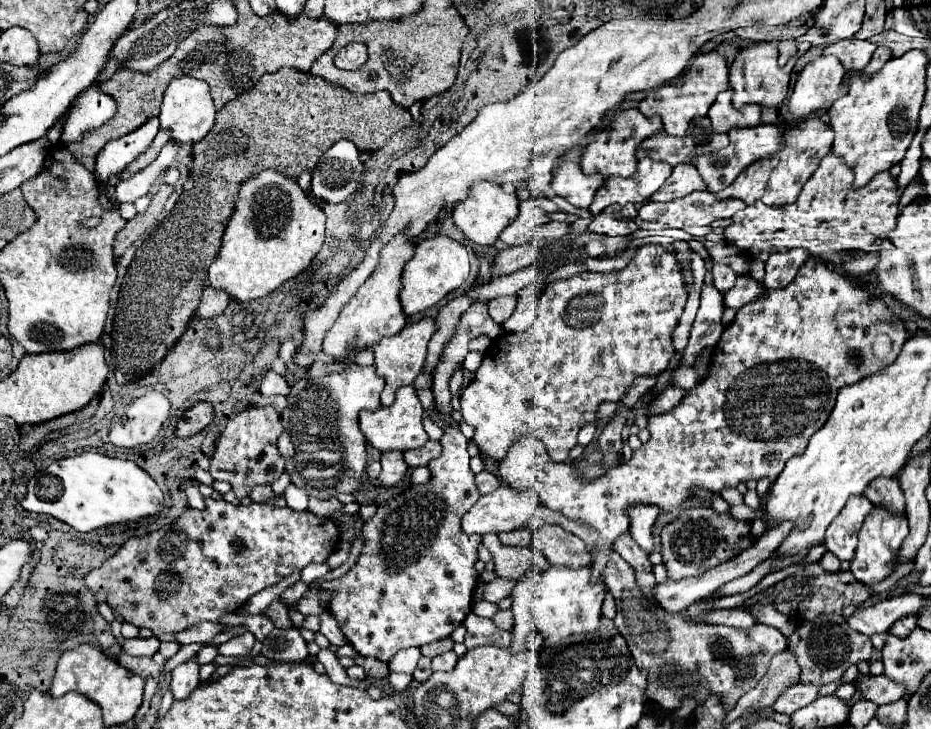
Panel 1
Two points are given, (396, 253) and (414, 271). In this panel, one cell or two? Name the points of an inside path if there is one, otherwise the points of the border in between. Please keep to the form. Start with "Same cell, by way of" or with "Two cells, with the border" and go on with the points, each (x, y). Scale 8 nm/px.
Two cells, with the border (406, 317), (400, 301), (400, 293), (403, 289), (402, 275), (407, 262), (413, 257), (416, 241)

